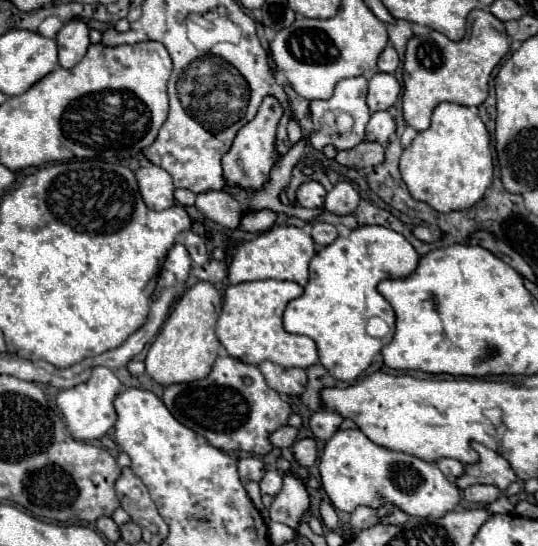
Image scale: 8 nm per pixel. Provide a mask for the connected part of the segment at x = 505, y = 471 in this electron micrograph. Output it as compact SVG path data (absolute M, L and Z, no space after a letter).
M473 442L473 448L479 452L479 462L465 466L465 474L457 478L455 484L459 488L467 488L471 484L493 484L499 490L507 490L507 486L515 482L515 472L511 470L509 462L483 444Z

